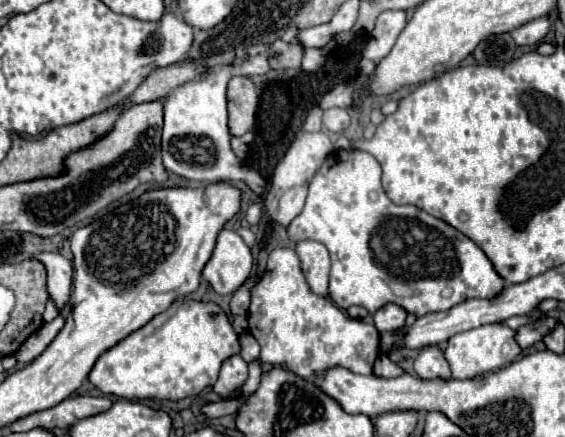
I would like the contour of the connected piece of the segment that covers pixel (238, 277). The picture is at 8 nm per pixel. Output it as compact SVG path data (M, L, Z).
M222 229L202 277L218 295L232 295L250 277L252 267L254 259L244 239L234 231Z

